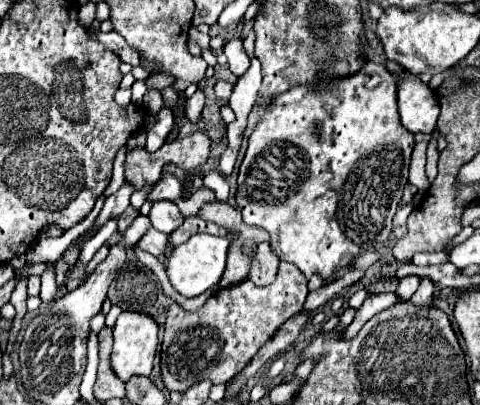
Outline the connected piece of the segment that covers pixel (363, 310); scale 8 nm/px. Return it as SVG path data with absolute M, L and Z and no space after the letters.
M377 293L377 295L369 295L369 297L363 301L363 305L357 309L353 323L343 331L341 339L347 339L347 341L353 339L353 337L359 333L359 329L365 325L365 321L369 321L369 319L371 319L373 315L377 315L379 311L383 311L383 309L395 305L397 301L399 301L399 299L397 299L395 293Z

